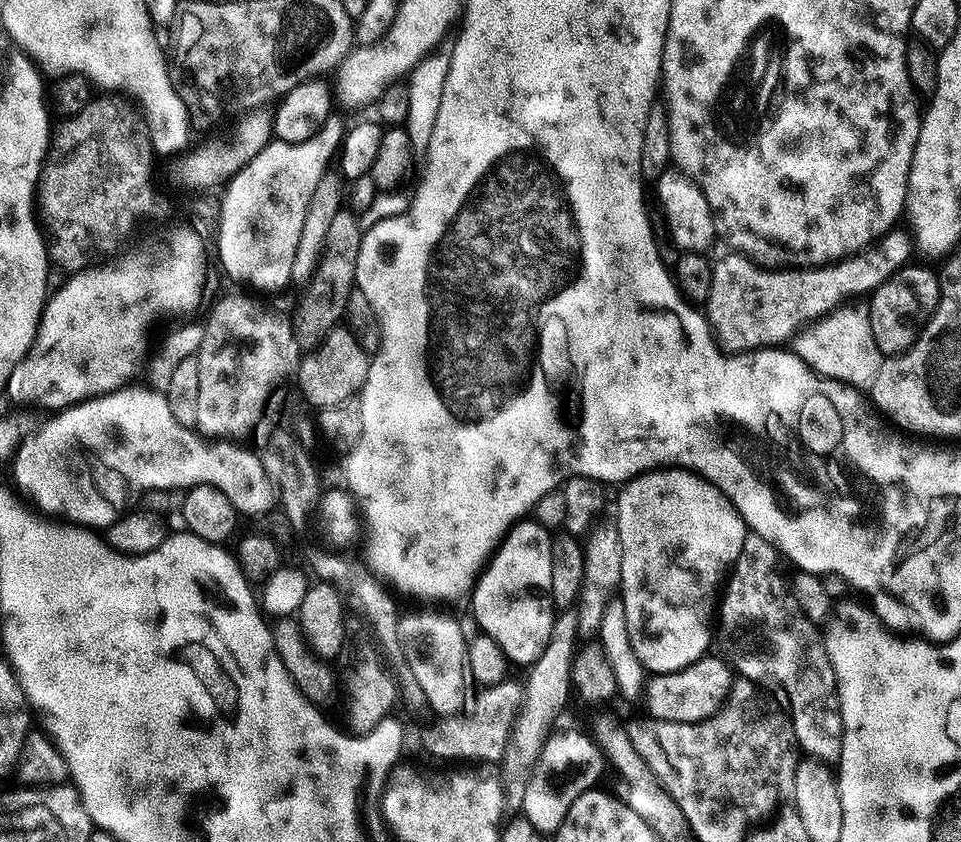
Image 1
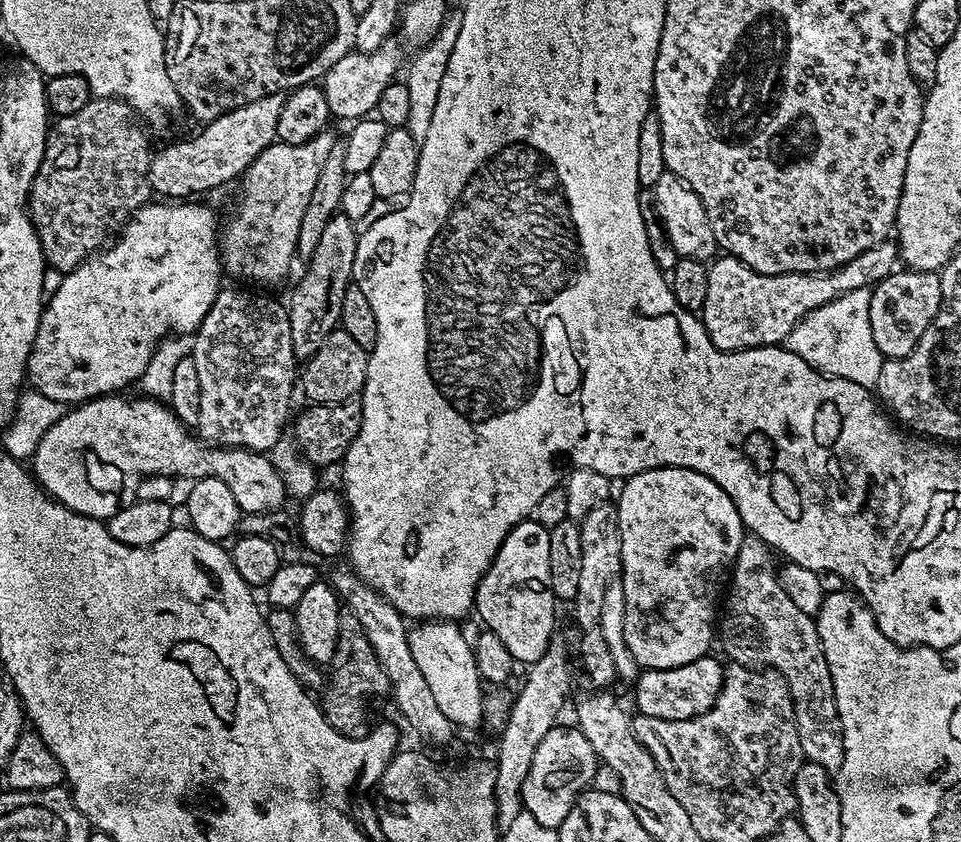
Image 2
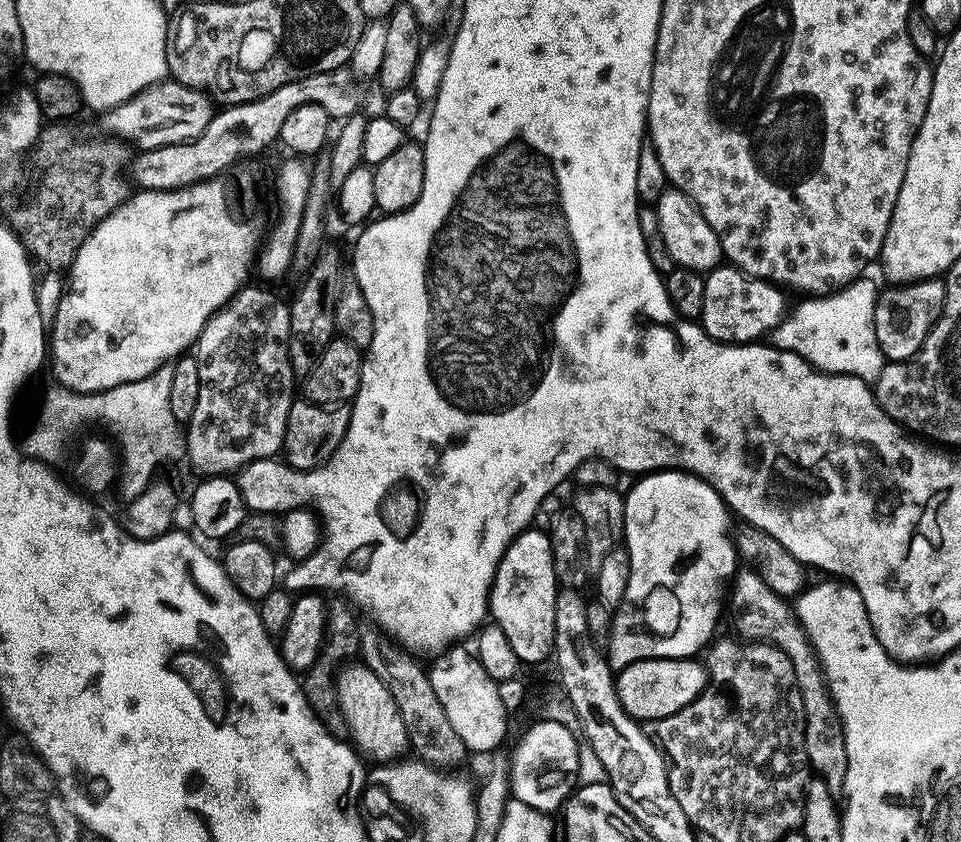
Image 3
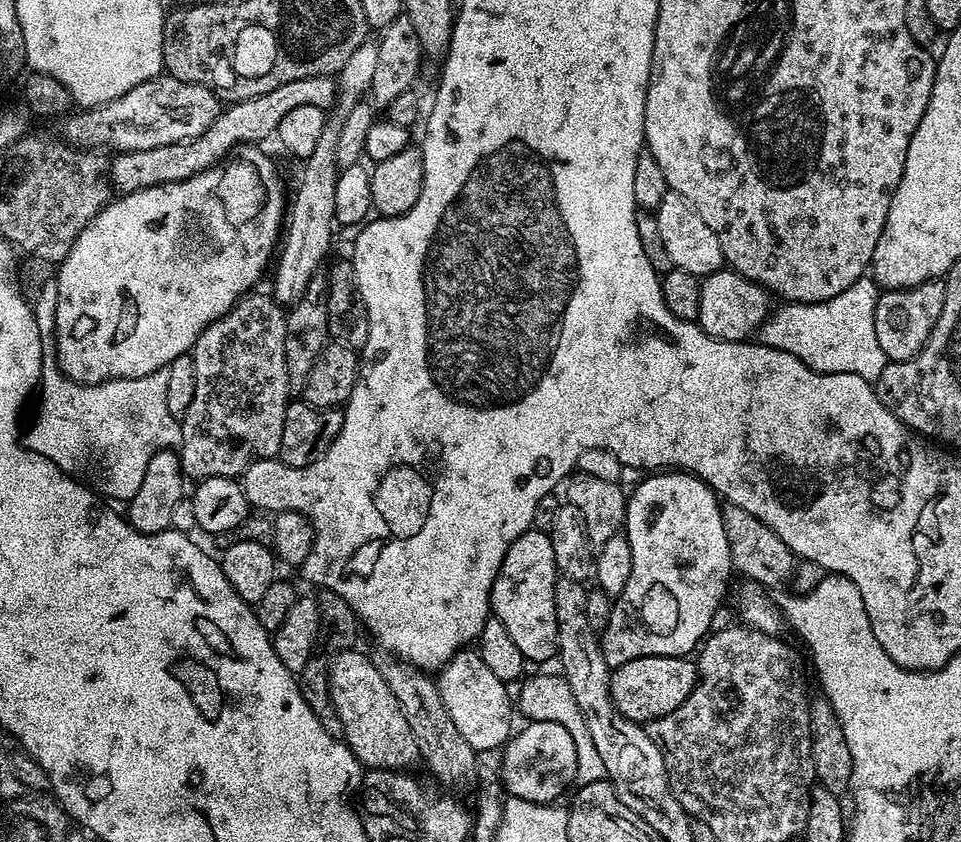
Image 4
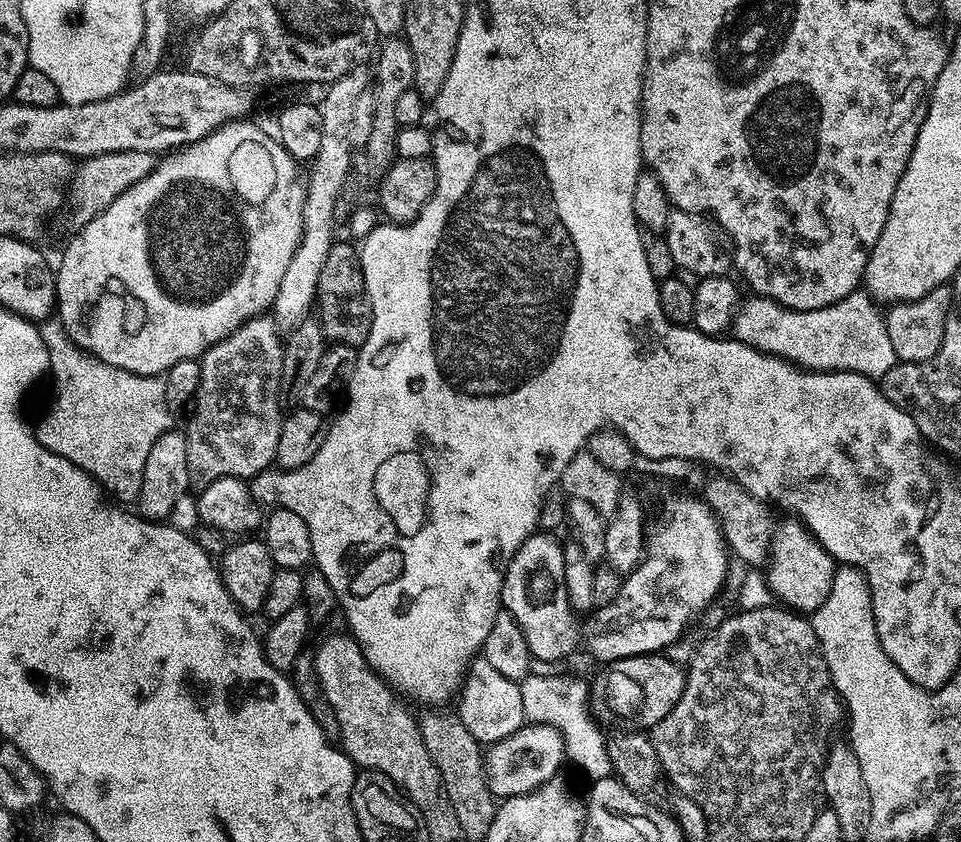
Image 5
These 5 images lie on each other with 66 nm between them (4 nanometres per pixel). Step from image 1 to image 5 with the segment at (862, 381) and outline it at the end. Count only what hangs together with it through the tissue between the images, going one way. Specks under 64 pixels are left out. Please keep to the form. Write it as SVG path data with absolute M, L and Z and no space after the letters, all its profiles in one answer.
M857 290L851 292L846 298L842 298L838 302L834 302L825 308L818 310L794 310L793 308L784 308L776 300L769 300L767 298L751 298L752 300L745 299L740 306L737 316L734 321L734 336L742 344L748 344L751 348L756 348L759 352L766 352L769 356L778 356L782 360L787 360L789 364L797 365L805 370L814 372L857 372L869 378L879 378L886 374L886 370L890 370L898 363L897 356L894 352L894 347L890 344L890 339L886 332L884 325L885 317L878 307L877 301L873 299L867 291Z

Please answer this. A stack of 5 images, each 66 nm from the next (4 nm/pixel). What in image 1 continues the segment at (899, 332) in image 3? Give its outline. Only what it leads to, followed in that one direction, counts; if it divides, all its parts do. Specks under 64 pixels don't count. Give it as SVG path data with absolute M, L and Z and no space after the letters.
M904 266L893 273L883 284L873 290L866 304L868 317L870 318L871 333L874 334L875 345L878 346L881 355L896 355L904 352L913 344L919 333L922 321L925 321L935 309L939 294L939 277L933 270L930 271L920 266Z

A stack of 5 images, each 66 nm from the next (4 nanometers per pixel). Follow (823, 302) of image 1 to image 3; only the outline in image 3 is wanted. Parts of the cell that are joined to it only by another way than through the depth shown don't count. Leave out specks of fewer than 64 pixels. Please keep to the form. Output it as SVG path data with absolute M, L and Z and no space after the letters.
M735 266L713 268L704 277L706 303L700 320L705 332L722 344L750 344L767 337L786 315L783 287L766 280L756 280Z

